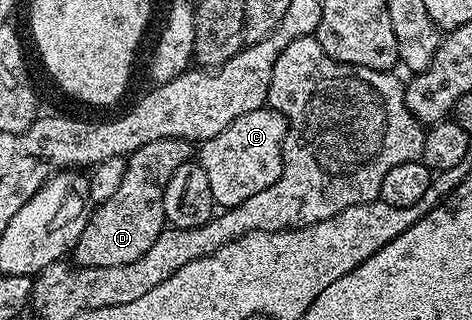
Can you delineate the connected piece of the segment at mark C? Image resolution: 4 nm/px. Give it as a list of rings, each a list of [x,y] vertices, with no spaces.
[[[265,105],[254,109],[254,113],[242,113],[238,121],[230,121],[222,133],[215,135],[213,139],[203,140],[198,147],[198,162],[202,169],[206,169],[206,177],[210,181],[210,193],[213,204],[217,208],[227,209],[242,205],[254,193],[262,193],[262,189],[270,189],[278,177],[282,177],[282,165],[284,164],[284,138],[288,136],[288,120],[281,111],[274,111]]]

